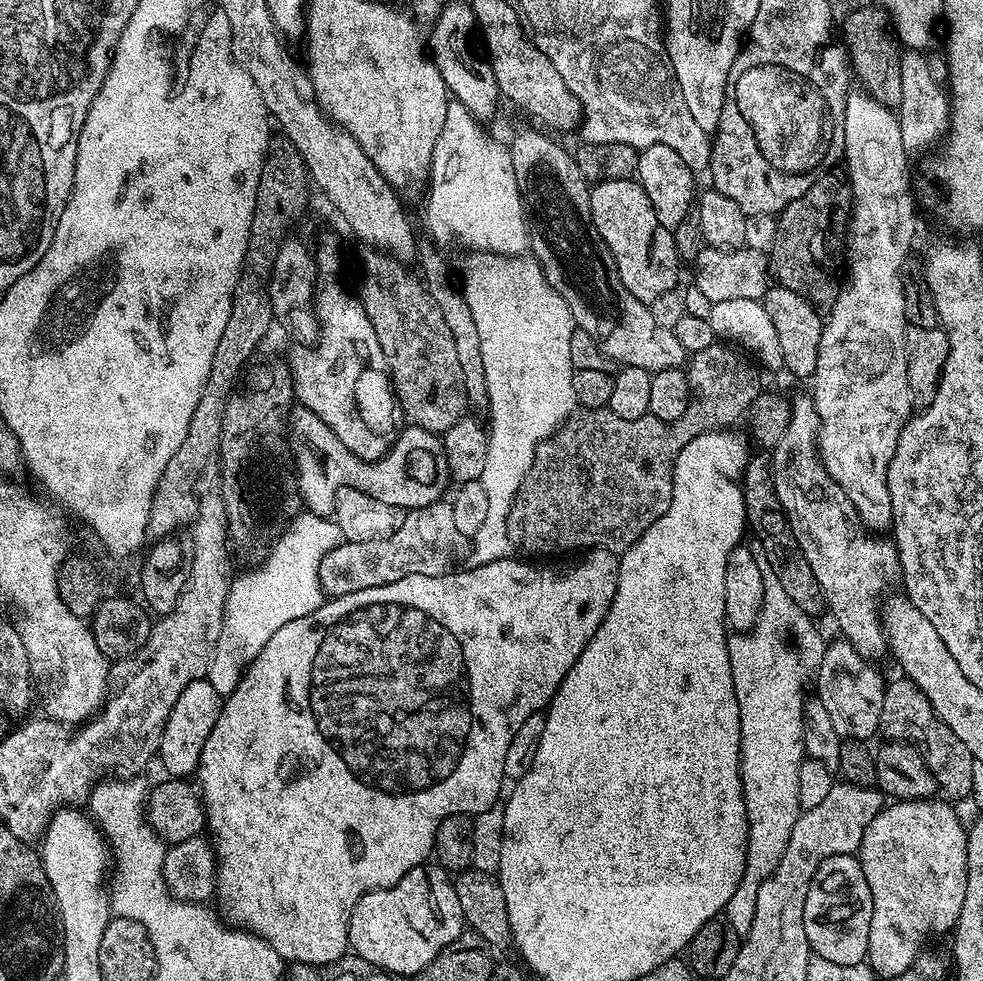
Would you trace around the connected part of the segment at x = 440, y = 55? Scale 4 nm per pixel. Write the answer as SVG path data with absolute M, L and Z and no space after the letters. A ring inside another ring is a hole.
M445 3L443 10L431 21L430 28L430 55L446 82L451 99L466 106L466 110L477 120L488 122L496 112L496 103L501 103L502 97L498 82L494 78L491 60L481 51L478 44L476 49L476 44L472 41L472 32L474 36L478 25L472 13L471 3Z

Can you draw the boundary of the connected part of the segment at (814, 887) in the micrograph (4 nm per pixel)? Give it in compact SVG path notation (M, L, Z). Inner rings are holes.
M848 853L834 855L822 862L808 884L806 902L803 903L803 922L806 938L815 957L820 956L835 965L858 965L867 959L869 948L870 918L873 917L873 896L870 886L866 884L866 876L862 871L859 859Z

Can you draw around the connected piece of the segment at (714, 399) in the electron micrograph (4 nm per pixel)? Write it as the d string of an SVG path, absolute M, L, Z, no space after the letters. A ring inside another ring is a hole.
M715 342L708 349L695 353L694 395L686 414L682 414L678 422L667 424L650 415L627 420L618 418L618 414L614 414L609 408L585 408L573 412L556 429L554 435L538 446L534 462L514 502L507 508L508 537L512 539L513 549L520 551L521 548L536 556L560 556L563 552L583 553L585 550L598 548L609 552L616 548L616 544L608 540L608 532L612 532L612 536L620 536L620 548L623 552L634 546L634 542L638 542L638 538L642 538L642 534L646 534L646 530L650 530L650 526L654 526L654 522L658 522L658 518L662 518L662 514L670 510L674 462L686 442L698 438L698 434L724 430L735 425L732 423L739 416L741 419L751 403L760 396L761 369L751 359L748 361L743 358L748 359L735 347L724 342ZM596 532L604 532L602 547L600 540L596 540Z

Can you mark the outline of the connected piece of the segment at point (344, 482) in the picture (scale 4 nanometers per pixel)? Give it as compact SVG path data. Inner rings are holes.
M303 406L293 407L286 439L303 507L315 516L331 517L334 498L338 498L338 490L346 486L354 486L354 490L362 490L362 494L370 494L370 498L378 498L378 502L405 510L441 503L445 499L444 491L450 485L442 439L425 428L408 426L405 429L397 435L392 449L382 459L360 460L353 452L346 450L338 434L334 434L334 430L330 430L318 414Z

